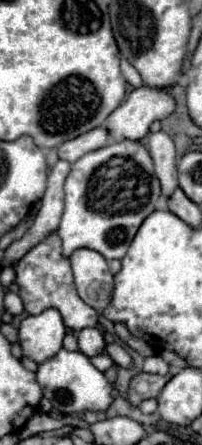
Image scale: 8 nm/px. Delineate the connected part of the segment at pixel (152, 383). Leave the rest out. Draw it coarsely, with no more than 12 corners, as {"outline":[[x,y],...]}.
{"outline":[[139,373],[129,383],[129,401],[157,397],[171,377]]}

